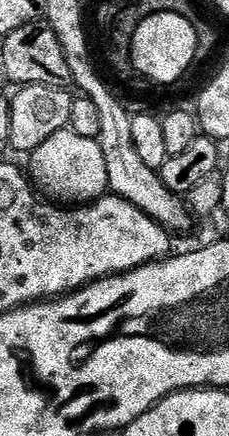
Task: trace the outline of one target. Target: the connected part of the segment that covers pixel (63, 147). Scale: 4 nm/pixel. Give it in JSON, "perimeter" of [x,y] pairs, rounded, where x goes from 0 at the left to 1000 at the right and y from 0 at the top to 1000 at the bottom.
{"perimeter":[[[288,294],[218,307],[205,321],[188,321],[188,330],[170,333],[122,356],[118,367],[127,367],[127,390],[118,388],[122,406],[153,420],[157,433],[201,456],[227,459],[236,466],[384,468],[419,463],[428,454],[463,452],[476,431],[467,374],[450,367],[450,339],[432,339],[419,317],[328,312],[319,298]]]}

